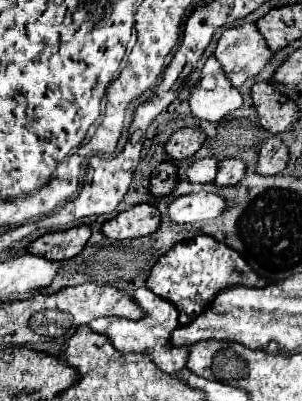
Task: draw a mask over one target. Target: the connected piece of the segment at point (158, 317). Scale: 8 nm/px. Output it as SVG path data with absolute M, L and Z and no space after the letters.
M147 287L137 289L133 295L135 295L135 301L139 303L139 307L143 307L143 311L147 313L147 317L143 317L139 321L129 321L129 319L95 319L95 321L89 323L89 327L95 333L107 335L117 351L149 355L155 361L155 365L159 369L163 369L165 373L175 373L175 371L183 369L187 365L189 347L175 347L175 345L171 345L171 331L177 329L177 325L179 325L179 311L175 309L175 305L171 301L167 301L167 299L155 297L153 291L149 291Z

